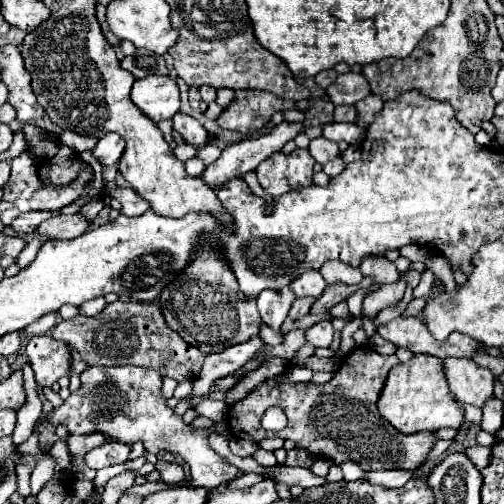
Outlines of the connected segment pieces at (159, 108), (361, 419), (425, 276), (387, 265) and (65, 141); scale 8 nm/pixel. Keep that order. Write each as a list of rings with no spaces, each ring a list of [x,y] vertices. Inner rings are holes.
[[[150,75],[136,79],[132,85],[132,101],[154,123],[170,119],[180,111],[180,91],[172,77]]]
[[[370,347],[354,349],[336,371],[334,379],[326,385],[314,385],[314,383],[276,383],[270,379],[270,383],[258,385],[254,391],[250,391],[242,401],[234,403],[230,407],[228,425],[232,433],[238,439],[250,439],[254,443],[260,443],[268,433],[262,429],[260,419],[268,407],[282,407],[282,411],[288,417],[288,425],[284,429],[284,437],[292,439],[300,449],[306,449],[308,453],[316,457],[328,457],[336,465],[344,461],[356,461],[364,471],[376,471],[376,469],[404,469],[404,471],[416,471],[422,463],[426,463],[430,449],[438,441],[436,433],[416,433],[416,435],[404,435],[396,433],[396,429],[390,431],[390,425],[382,421],[376,409],[376,401],[380,397],[380,389],[384,387],[384,381],[388,377],[388,371],[398,365],[396,355],[380,355]]]
[[[424,271],[422,273],[422,279],[420,279],[420,283],[418,283],[418,287],[414,289],[414,297],[422,297],[422,295],[428,295],[430,293],[430,289],[432,289],[432,285],[434,285],[434,273],[432,271]]]
[[[364,257],[364,261],[360,263],[360,271],[362,275],[370,275],[376,279],[378,285],[386,285],[386,283],[394,283],[398,281],[400,273],[396,271],[394,263],[388,261],[386,257]]]
[[[64,131],[60,135],[60,145],[66,145],[70,147],[76,155],[84,153],[84,151],[92,151],[98,143],[98,137],[84,137],[84,135],[78,135],[78,133],[72,133],[72,131]]]

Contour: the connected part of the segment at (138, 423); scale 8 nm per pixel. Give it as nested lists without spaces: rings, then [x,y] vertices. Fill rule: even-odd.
[[[88,367],[80,373],[80,389],[56,409],[44,415],[52,425],[64,425],[70,435],[90,435],[104,433],[108,441],[118,441],[124,445],[134,445],[136,441],[144,443],[146,453],[168,451],[180,455],[182,461],[190,467],[194,485],[204,489],[216,489],[224,481],[232,481],[238,473],[234,465],[222,459],[208,445],[206,431],[208,427],[192,427],[184,423],[172,407],[166,405],[162,395],[162,377],[152,369],[142,367]]]

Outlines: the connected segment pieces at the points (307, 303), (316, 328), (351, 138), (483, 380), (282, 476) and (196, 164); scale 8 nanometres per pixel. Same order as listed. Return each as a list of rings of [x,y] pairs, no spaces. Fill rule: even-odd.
[[[302,297],[302,299],[296,299],[294,305],[292,305],[292,309],[290,309],[290,317],[292,317],[292,319],[298,319],[298,317],[306,315],[306,313],[310,311],[310,307],[314,305],[314,301],[316,301],[316,297]]]
[[[320,321],[306,331],[306,341],[314,343],[316,347],[330,347],[334,337],[334,327],[330,321]]]
[[[328,123],[322,129],[324,129],[326,139],[330,139],[330,141],[346,141],[348,145],[364,141],[362,131],[366,131],[366,129],[362,129],[362,127],[354,125],[354,123]]]
[[[448,357],[444,359],[444,371],[448,375],[450,391],[460,403],[482,409],[486,401],[494,397],[494,375],[488,369],[478,367],[472,359]]]
[[[286,465],[276,467],[274,473],[272,473],[272,477],[274,477],[276,483],[284,483],[284,485],[288,485],[288,487],[300,485],[300,487],[304,487],[304,489],[308,489],[308,487],[320,487],[320,485],[328,483],[326,477],[316,477],[314,473],[310,473],[310,469],[286,467]]]
[[[193,157],[189,160],[187,160],[184,163],[185,170],[190,176],[199,176],[206,166],[204,165],[203,161],[197,157]]]

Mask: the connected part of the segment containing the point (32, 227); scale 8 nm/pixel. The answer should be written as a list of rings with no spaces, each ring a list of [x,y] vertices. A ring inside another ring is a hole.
[[[30,211],[30,213],[24,213],[24,215],[16,217],[10,227],[12,227],[16,233],[30,235],[30,233],[34,233],[34,231],[40,227],[42,221],[46,221],[46,219],[50,219],[50,217],[52,217],[52,213],[48,213],[48,211]]]

